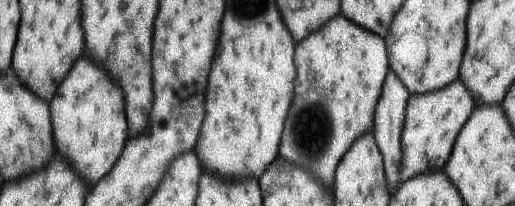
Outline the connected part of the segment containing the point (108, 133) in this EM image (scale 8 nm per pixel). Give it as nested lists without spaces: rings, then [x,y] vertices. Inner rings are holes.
[[[80,57],[74,63],[74,67],[58,85],[58,91],[50,101],[56,145],[62,153],[66,153],[66,157],[70,157],[70,163],[90,183],[96,183],[102,175],[106,175],[124,149],[128,137],[126,135],[127,117],[122,111],[124,105],[126,105],[124,93],[120,85],[108,75],[108,71],[102,65],[96,67],[96,61],[90,57]],[[76,91],[82,91],[78,95],[78,103],[76,103]]]

